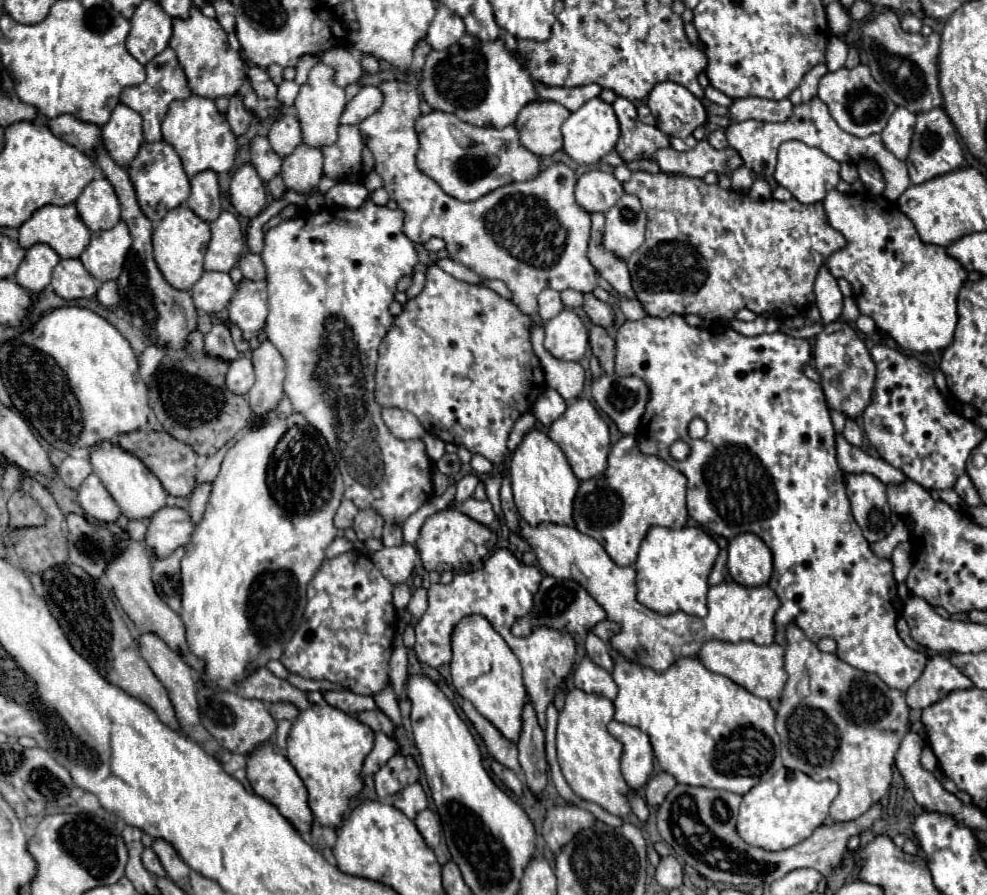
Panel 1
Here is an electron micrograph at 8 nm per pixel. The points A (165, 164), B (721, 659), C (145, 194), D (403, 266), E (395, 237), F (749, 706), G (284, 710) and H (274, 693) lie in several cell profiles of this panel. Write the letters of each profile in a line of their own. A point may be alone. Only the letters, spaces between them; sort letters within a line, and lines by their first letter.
A C
B
D E
F
G
H

